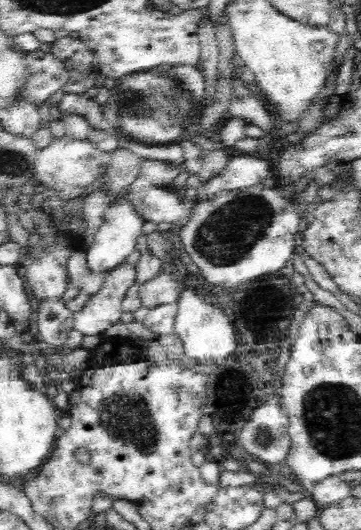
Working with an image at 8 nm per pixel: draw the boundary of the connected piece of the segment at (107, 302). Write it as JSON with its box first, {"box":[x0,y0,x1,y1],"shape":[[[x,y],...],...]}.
{"box":[74,262,135,336],"shape":[[[125,262],[110,273],[105,274],[101,288],[90,296],[82,311],[74,313],[74,329],[83,336],[103,336],[108,328],[120,322],[122,313],[122,300],[127,289],[135,283],[135,265]]]}

